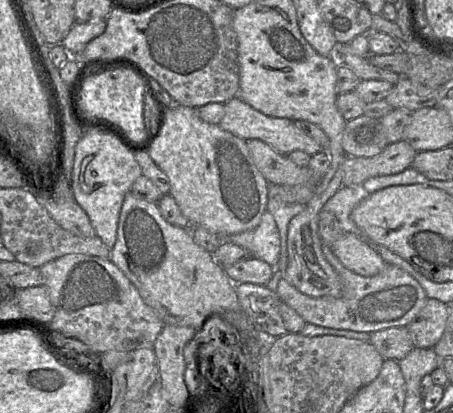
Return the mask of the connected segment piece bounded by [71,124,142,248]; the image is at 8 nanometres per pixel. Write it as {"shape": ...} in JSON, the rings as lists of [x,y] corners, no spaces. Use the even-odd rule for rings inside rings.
{"shape":[[[81,124],[83,135],[76,144],[71,173],[74,200],[87,213],[96,235],[112,248],[125,195],[142,174],[134,155],[112,132],[90,124]]]}

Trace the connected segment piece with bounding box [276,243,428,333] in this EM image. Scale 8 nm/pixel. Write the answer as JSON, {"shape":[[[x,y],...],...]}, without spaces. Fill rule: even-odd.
{"shape":[[[322,243],[322,253],[338,274],[341,290],[337,296],[311,297],[303,294],[282,277],[276,293],[282,302],[295,310],[306,323],[325,328],[375,332],[393,327],[406,327],[426,303],[427,296],[416,279],[393,264],[374,276],[361,276],[346,268],[331,247]]]}

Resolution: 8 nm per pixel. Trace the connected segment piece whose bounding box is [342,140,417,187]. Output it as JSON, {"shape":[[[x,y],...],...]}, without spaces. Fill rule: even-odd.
{"shape":[[[400,140],[373,157],[345,157],[342,186],[362,185],[371,177],[402,172],[412,165],[416,153],[408,142]]]}

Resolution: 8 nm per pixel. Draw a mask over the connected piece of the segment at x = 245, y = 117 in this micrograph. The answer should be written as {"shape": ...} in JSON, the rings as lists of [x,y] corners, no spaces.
{"shape":[[[234,97],[224,104],[225,114],[218,124],[223,130],[244,140],[258,139],[269,145],[276,152],[287,155],[293,151],[302,151],[312,156],[323,151],[321,146],[299,129],[294,121],[275,118],[255,110],[240,97]]]}

